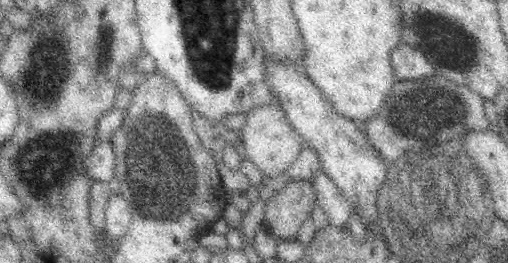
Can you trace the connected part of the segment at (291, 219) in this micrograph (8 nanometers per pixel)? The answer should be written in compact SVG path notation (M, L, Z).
M289 180L265 202L261 225L277 239L295 238L307 212L314 205L310 180Z

